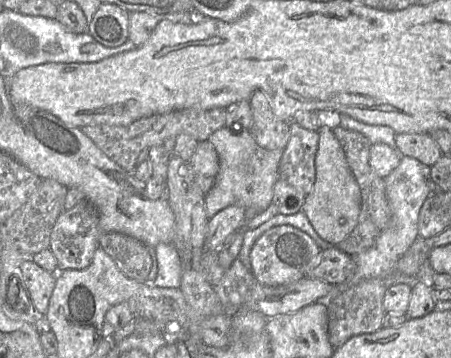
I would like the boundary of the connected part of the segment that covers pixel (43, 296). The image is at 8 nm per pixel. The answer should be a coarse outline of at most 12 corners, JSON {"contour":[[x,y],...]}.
{"contour":[[30,258],[19,272],[34,311],[44,317],[56,275]]}

